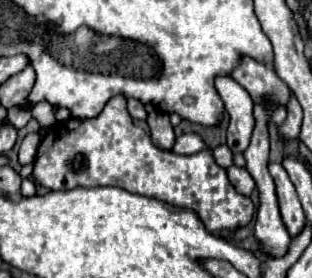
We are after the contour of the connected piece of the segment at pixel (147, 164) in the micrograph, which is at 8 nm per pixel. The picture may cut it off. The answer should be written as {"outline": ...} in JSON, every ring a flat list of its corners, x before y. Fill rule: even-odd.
{"outline":[[114,96,108,100,102,114,96,118,70,118,66,122,56,122,40,142,32,178,50,190,116,186,132,194,156,198,170,206,196,212,208,232,242,228,254,216,250,196,240,194,232,186,226,168,216,164,210,148,190,156,156,148,150,134,132,122,124,96]]}

